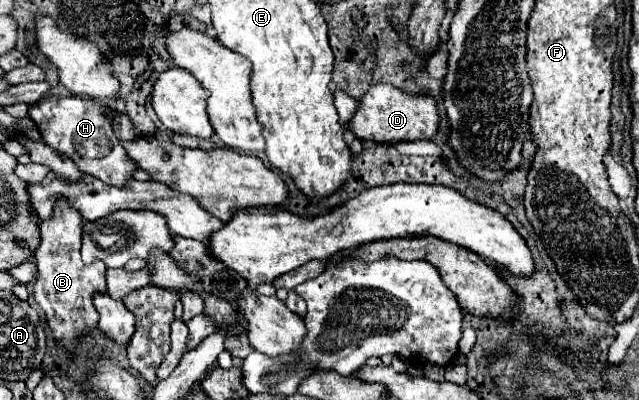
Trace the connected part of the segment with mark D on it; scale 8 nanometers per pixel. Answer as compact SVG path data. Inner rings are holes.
M372 85L368 93L360 99L360 105L348 123L348 129L360 141L372 143L394 143L394 141L416 141L416 139L432 139L438 129L436 101L432 97L412 97L396 89L394 85Z

